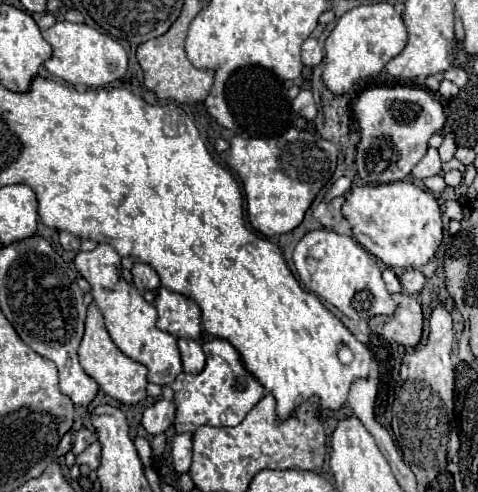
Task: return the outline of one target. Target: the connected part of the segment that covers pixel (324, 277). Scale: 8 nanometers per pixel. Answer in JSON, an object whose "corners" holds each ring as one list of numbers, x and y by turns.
{"corners":[[328,228,308,232,298,246,294,248,292,256,296,270,306,284,306,288,340,312,344,312,352,320,370,320,378,314,394,314,396,302,392,300,390,292,384,286,382,272,374,260,356,240,350,236,336,234]]}

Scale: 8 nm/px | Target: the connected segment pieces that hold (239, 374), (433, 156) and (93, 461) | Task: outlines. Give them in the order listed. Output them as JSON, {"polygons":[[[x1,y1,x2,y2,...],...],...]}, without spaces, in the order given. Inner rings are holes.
{"polygons":[[[208,338,204,344,206,354,206,368,192,376,180,372,172,382,174,390,174,404,176,404,176,418,174,428,176,434,194,432,198,426,238,426,244,416,260,402,266,394,264,386,254,378,250,370,244,368,238,350,224,338]],[[430,148,430,150,426,152,426,156,424,156,424,158,416,164,416,168,412,170,412,176,424,180,424,178,436,176,440,170,442,170,442,162,440,162,440,158,438,158,438,150,436,150,436,148]],[[94,442,92,446,88,446,82,454,76,456,76,464,82,466,86,464,90,470,96,470,100,464,100,442]]]}

